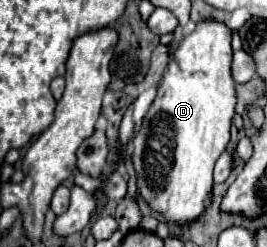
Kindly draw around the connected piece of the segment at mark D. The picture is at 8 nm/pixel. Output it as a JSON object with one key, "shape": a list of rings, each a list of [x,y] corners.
{"shape":[[[201,19],[195,29],[181,41],[179,49],[175,51],[173,59],[169,61],[167,65],[167,71],[161,79],[161,85],[159,85],[159,91],[157,91],[157,97],[153,101],[153,105],[149,107],[145,119],[143,119],[143,125],[141,129],[137,131],[137,135],[133,137],[133,165],[135,165],[135,171],[137,171],[137,189],[139,189],[139,195],[145,197],[145,201],[159,213],[165,215],[165,221],[173,221],[177,225],[183,225],[191,219],[197,219],[205,207],[209,205],[211,201],[211,185],[213,185],[213,167],[215,167],[215,161],[219,159],[219,155],[225,151],[227,143],[229,143],[229,127],[231,127],[231,119],[233,119],[233,113],[235,113],[235,81],[231,79],[231,57],[233,57],[233,49],[231,49],[231,35],[233,31],[223,23],[223,21],[213,21],[213,19]]]}

